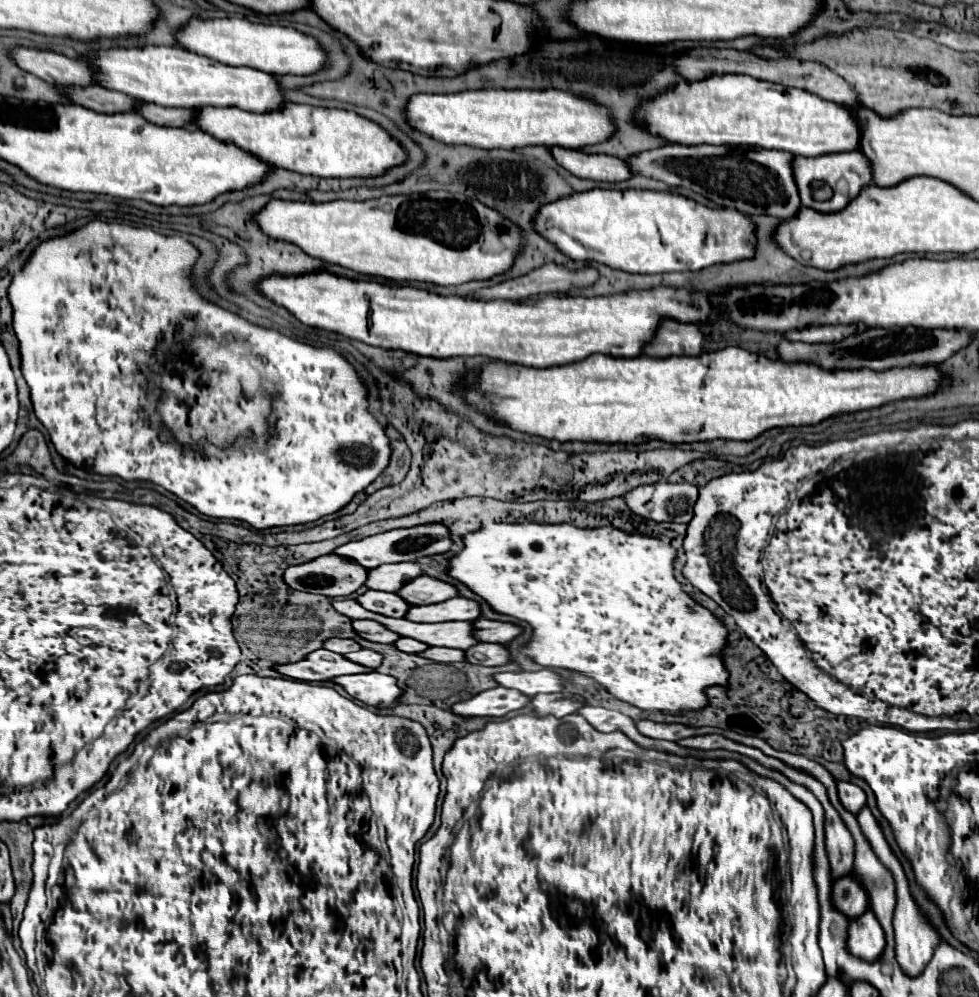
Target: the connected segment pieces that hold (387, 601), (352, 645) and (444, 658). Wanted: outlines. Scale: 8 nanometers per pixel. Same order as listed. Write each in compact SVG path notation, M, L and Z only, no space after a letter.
M366 591L364 595L358 597L358 603L370 611L390 615L390 617L404 617L410 609L406 601L398 593L388 593L388 591Z
M328 639L328 643L324 643L324 647L336 651L340 655L346 655L350 651L358 651L360 643L356 643L354 639Z
M432 647L420 655L432 659L432 661L438 661L438 663L456 663L456 661L464 661L464 657L466 657L466 653L462 649L446 649L446 647Z

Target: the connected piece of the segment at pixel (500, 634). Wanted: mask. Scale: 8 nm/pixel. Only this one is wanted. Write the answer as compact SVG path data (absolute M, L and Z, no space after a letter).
M478 619L474 625L474 637L478 637L478 641L488 641L488 643L510 643L522 631L524 629L520 625L508 621Z

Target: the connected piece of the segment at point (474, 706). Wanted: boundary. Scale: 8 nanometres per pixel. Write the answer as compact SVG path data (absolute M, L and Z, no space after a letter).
M494 687L488 691L482 691L474 695L470 701L462 701L452 707L454 713L464 715L464 717L504 717L510 711L522 709L530 703L532 699L524 693L518 693L516 689L504 689L504 687Z

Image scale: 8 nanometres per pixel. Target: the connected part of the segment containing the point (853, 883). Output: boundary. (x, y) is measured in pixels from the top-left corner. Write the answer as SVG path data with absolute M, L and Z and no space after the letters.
M854 875L840 877L834 881L834 905L850 919L860 917L868 909L868 893Z

